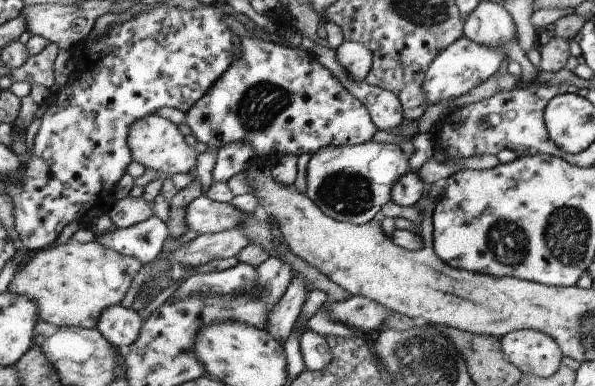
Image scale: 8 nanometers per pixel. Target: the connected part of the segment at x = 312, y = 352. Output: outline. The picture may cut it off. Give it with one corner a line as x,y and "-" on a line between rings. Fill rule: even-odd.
310,328
304,329
301,333
299,346
303,362
308,370
323,370
332,359
333,355
331,354
326,338

